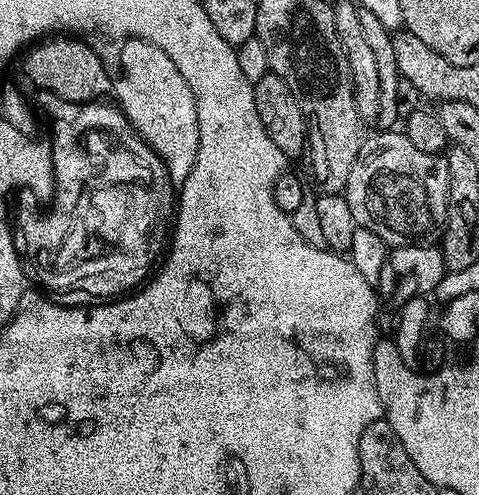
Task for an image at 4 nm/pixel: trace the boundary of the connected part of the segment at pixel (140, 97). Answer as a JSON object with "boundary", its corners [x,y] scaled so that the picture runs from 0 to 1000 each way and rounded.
{"boundary":[[[259,79],[251,93],[253,149],[236,170],[242,208],[271,257],[334,315],[353,368],[376,380],[413,319],[415,255],[405,190],[357,117],[309,79]]]}

